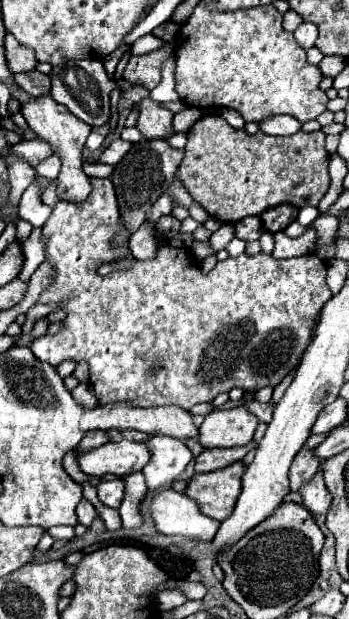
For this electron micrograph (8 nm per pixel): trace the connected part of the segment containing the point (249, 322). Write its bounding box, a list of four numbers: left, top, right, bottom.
[30,178,332,410]

